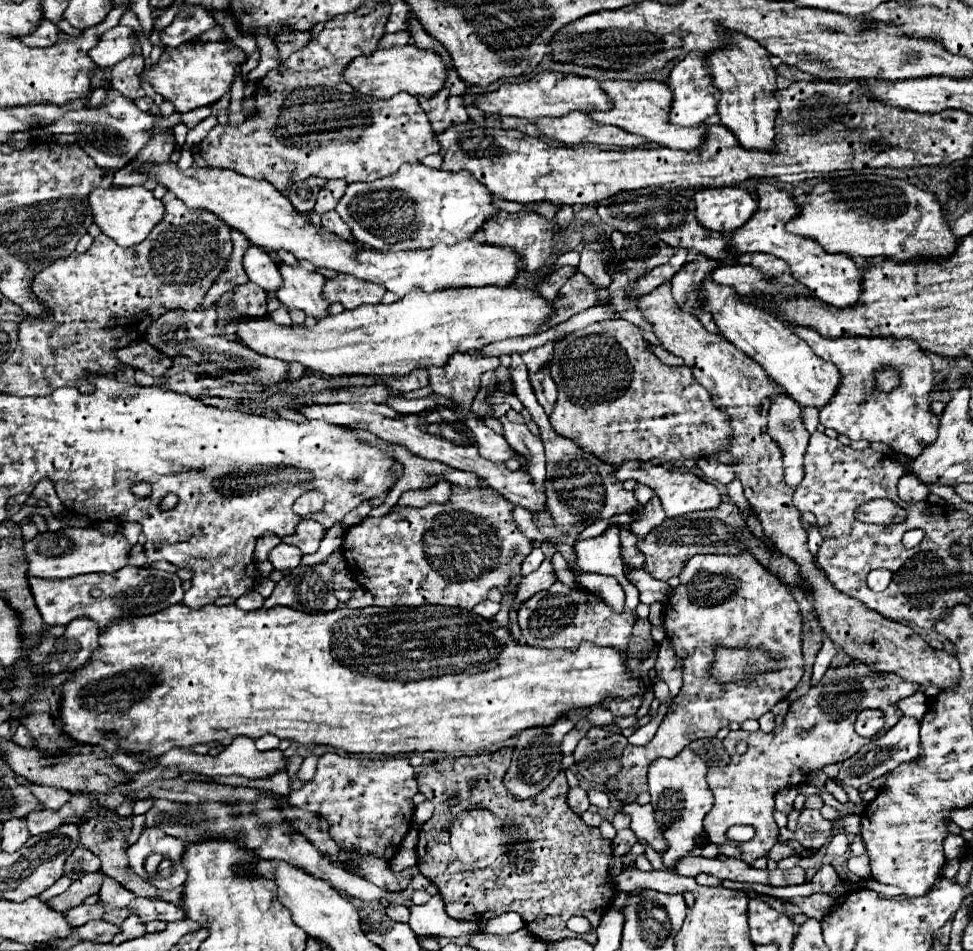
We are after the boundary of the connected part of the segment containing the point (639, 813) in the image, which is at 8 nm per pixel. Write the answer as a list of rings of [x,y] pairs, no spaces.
[[[637,802],[623,804],[621,812],[631,818],[631,830],[637,834],[637,838],[649,842],[655,848],[655,852],[665,850],[665,842],[661,842],[661,830],[657,830],[651,804],[645,804],[645,806],[639,806]]]

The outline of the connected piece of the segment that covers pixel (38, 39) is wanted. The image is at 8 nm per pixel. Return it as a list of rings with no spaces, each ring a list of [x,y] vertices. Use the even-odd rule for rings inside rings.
[[[41,20],[31,34],[21,36],[21,42],[25,46],[41,46],[41,48],[51,46],[55,42],[55,38],[57,38],[57,32],[59,32],[59,28],[53,22]]]

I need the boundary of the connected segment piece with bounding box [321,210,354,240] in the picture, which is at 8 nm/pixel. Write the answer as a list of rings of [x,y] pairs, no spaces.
[[[335,210],[321,215],[321,224],[330,232],[337,234],[343,240],[354,240],[350,228],[343,222]]]

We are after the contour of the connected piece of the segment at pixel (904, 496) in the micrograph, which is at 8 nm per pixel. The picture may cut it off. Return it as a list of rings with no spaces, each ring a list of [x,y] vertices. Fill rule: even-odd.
[[[907,472],[899,478],[897,490],[899,490],[899,498],[903,502],[921,502],[929,494],[927,486],[921,480],[917,480],[917,476],[913,476],[911,472]]]

